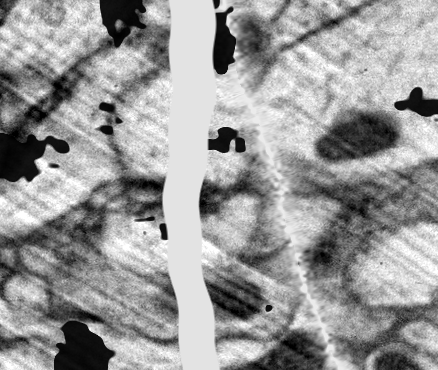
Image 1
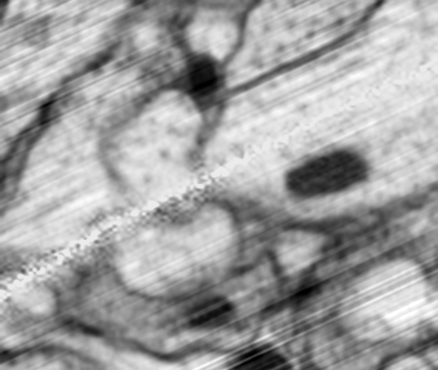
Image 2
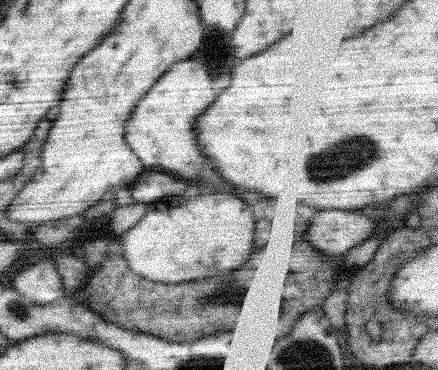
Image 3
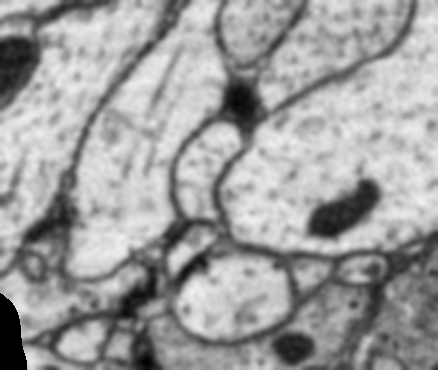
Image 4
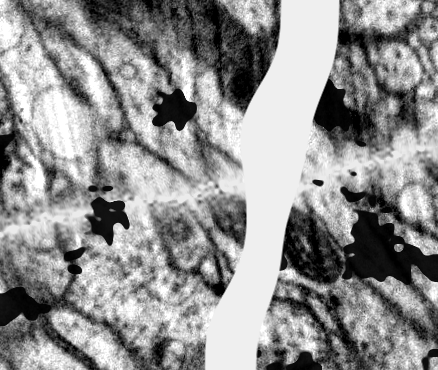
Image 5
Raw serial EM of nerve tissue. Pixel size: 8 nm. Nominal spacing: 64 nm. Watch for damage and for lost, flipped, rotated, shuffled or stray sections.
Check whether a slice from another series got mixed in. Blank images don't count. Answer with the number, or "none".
5

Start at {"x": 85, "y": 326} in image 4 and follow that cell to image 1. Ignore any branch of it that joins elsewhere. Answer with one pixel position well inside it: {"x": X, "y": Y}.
{"x": 27, "y": 295}

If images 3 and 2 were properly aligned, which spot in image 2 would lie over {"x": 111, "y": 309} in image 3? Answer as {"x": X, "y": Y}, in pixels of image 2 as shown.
{"x": 105, "y": 324}

